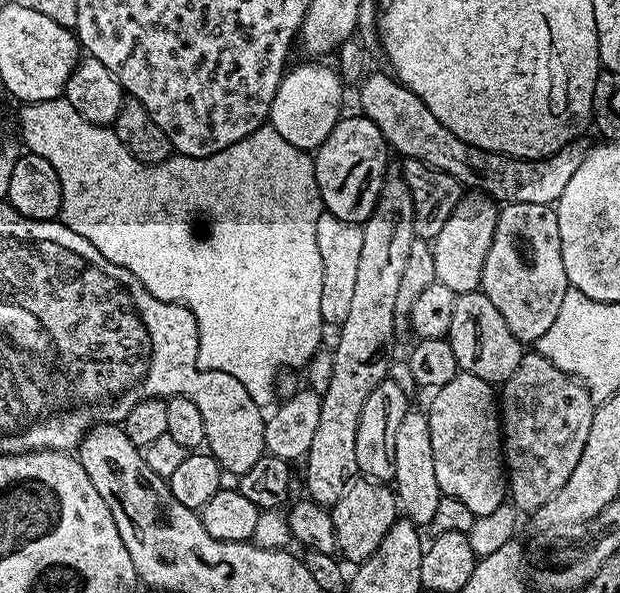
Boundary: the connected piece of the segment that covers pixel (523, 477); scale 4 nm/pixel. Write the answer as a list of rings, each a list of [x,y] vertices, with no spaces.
[[[537,351],[524,352],[513,375],[501,385],[503,455],[509,501],[516,510],[540,509],[565,483],[585,451],[596,401],[583,382],[561,371]]]

